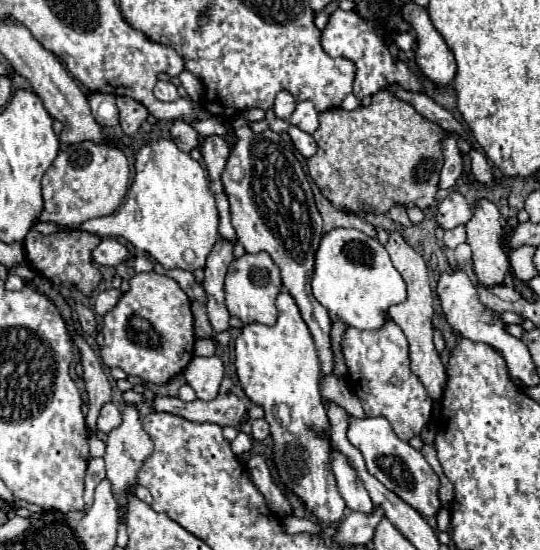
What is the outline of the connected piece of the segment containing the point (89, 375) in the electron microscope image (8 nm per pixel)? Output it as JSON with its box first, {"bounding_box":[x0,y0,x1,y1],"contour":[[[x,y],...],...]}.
{"bounding_box":[71,332,111,432],"contour":[[[71,332],[71,338],[75,346],[81,352],[81,364],[83,364],[83,380],[89,394],[89,412],[87,412],[87,426],[91,432],[97,432],[97,416],[105,402],[111,400],[111,386],[109,380],[101,368],[99,356],[95,356],[93,348],[79,336],[79,332]]]}

